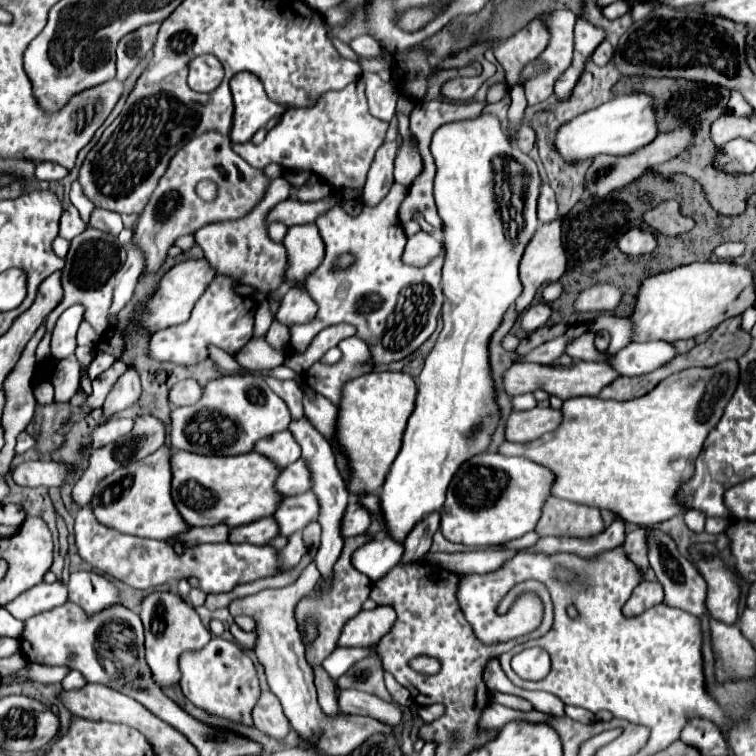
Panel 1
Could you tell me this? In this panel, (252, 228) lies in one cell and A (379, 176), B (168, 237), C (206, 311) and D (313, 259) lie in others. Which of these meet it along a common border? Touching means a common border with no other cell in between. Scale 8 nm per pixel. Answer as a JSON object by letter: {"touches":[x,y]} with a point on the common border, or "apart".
{"A":"apart","B":{"touches":[235,219]},"C":{"touches":[229,276]},"D":{"touches":[286,259]}}

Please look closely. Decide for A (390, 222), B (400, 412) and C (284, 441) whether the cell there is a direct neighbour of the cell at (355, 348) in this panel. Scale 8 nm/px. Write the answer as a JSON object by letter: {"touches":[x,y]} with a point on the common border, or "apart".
{"A":{"touches":[368,347]},"B":{"touches":[349,381]},"C":"apart"}

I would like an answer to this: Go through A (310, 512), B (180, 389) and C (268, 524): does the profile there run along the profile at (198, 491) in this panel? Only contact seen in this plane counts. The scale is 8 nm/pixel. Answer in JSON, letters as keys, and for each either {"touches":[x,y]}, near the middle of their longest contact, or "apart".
{"A":{"touches":[277,506]},"B":"apart","C":{"touches":[253,521]}}

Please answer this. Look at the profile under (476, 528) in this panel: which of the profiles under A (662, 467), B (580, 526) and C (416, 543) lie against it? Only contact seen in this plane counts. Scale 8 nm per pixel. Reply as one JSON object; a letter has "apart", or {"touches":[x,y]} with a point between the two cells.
{"A":{"touches":[536,463]},"B":{"touches":[541,513]},"C":{"touches":[439,520]}}

